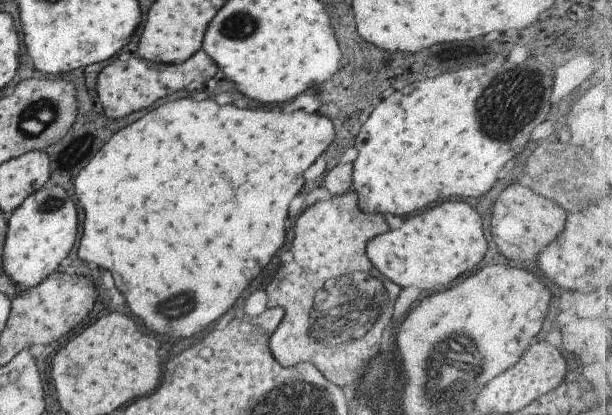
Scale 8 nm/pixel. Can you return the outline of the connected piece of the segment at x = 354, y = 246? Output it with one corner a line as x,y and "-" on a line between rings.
352,189
316,201
296,219
290,253
285,255
265,288
268,297
266,307
280,306
283,309
282,319
267,341
272,357
282,367
310,362
328,381
345,391
357,383
365,363
380,351
381,335
400,290
368,263
365,254
366,242
388,230
384,215
369,214
357,206
357,193

